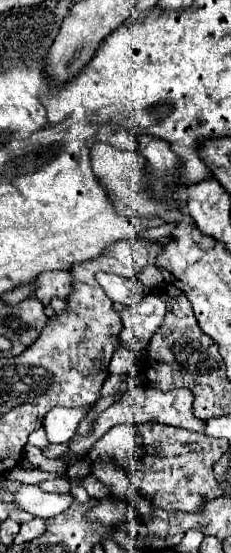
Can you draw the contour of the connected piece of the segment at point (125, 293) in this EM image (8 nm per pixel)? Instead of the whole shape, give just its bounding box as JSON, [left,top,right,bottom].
[96,272,149,306]

